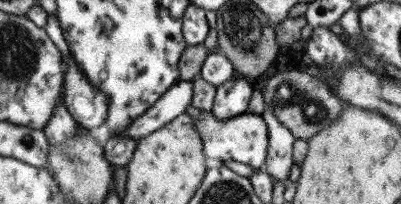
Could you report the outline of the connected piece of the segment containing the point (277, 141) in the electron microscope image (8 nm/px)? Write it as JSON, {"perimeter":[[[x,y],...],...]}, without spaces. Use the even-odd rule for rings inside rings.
{"perimeter":[[[266,107],[266,111],[262,116],[267,120],[271,133],[266,167],[268,168],[268,173],[272,176],[272,183],[278,182],[278,180],[283,182],[288,179],[288,173],[290,173],[293,163],[291,157],[295,139],[290,130],[284,124],[280,124],[278,118],[272,114],[272,108]]]}

